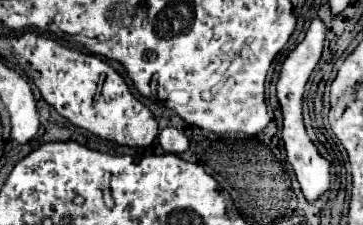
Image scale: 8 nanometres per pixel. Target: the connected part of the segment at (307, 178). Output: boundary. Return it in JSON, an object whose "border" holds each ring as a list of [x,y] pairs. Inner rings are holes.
{"border":[[[317,18],[311,22],[305,40],[287,56],[287,60],[283,62],[281,74],[279,74],[279,82],[277,82],[277,98],[281,104],[281,112],[283,112],[283,144],[285,144],[285,152],[287,152],[287,160],[291,162],[297,180],[301,184],[303,196],[309,204],[317,202],[319,196],[323,196],[329,186],[331,186],[331,172],[329,172],[329,162],[319,154],[317,146],[311,142],[311,138],[307,136],[305,124],[303,124],[303,92],[305,92],[305,84],[313,72],[313,68],[317,66],[319,58],[321,58],[321,50],[323,50],[323,42],[325,42],[325,24]]]}

